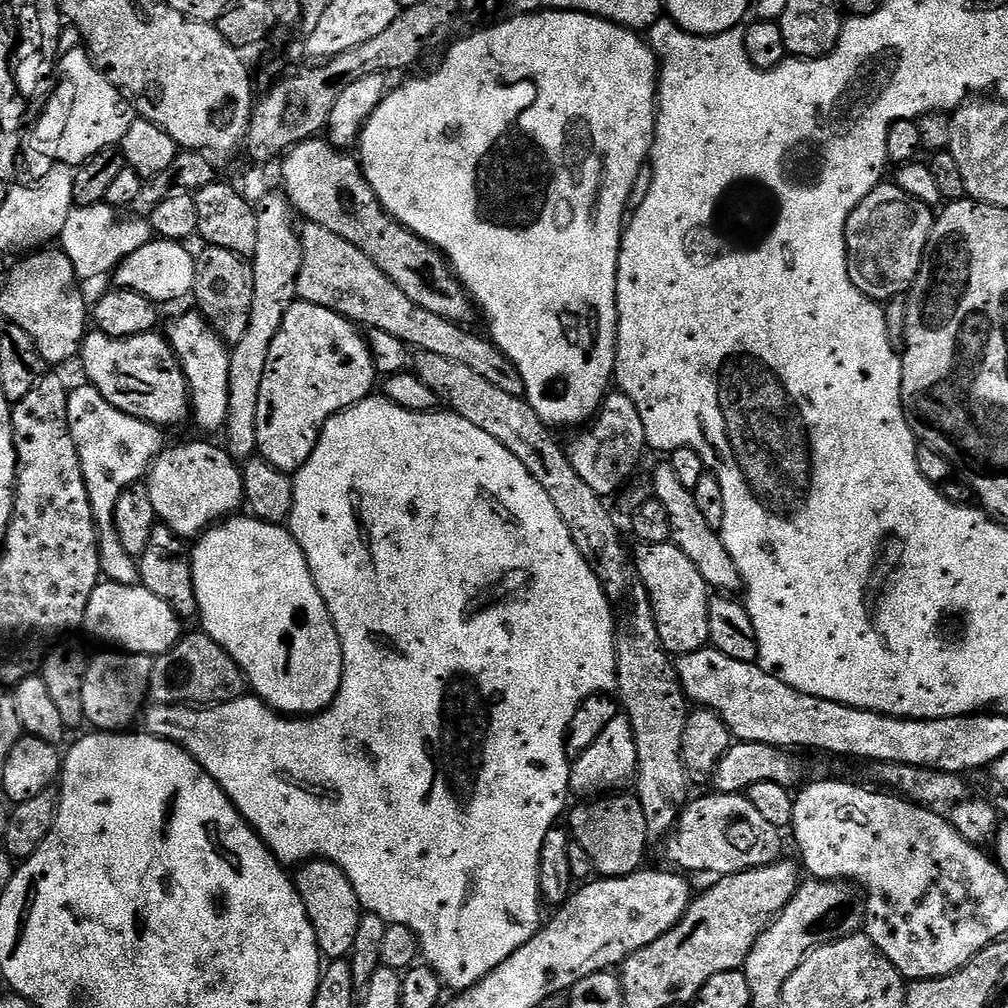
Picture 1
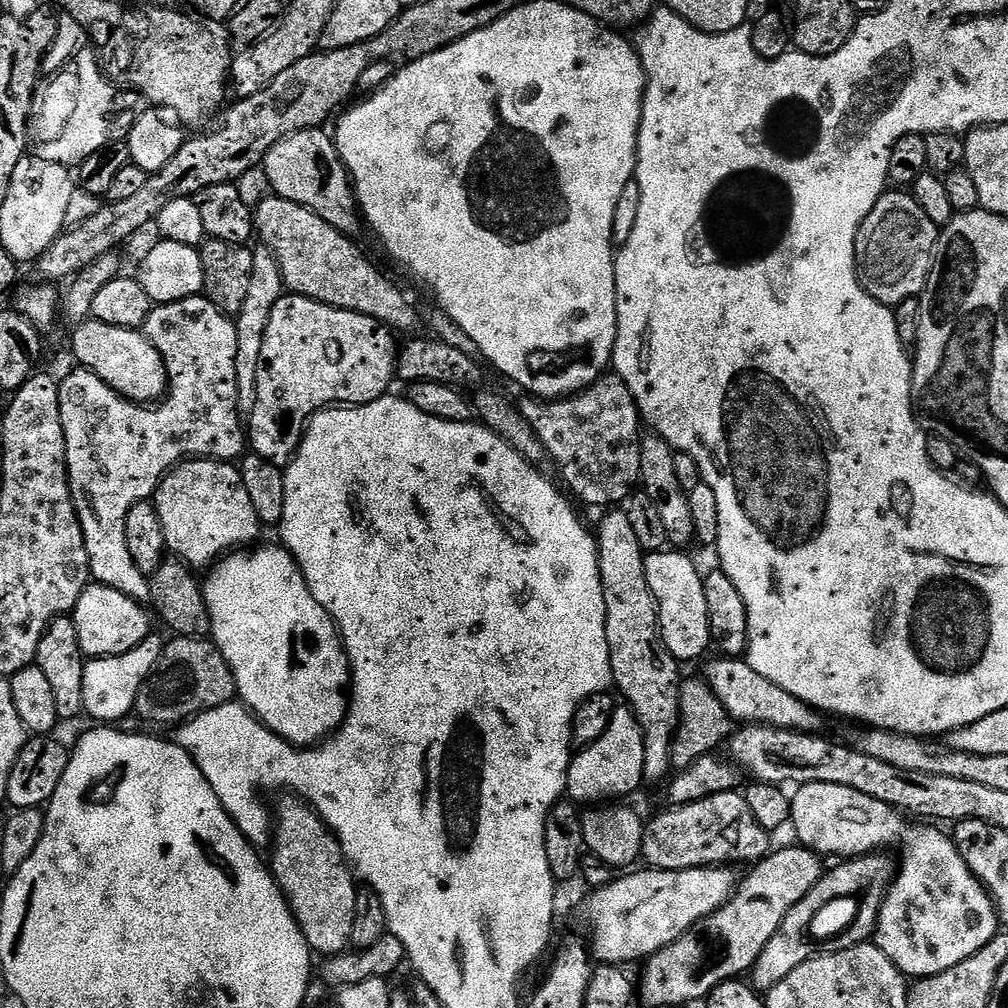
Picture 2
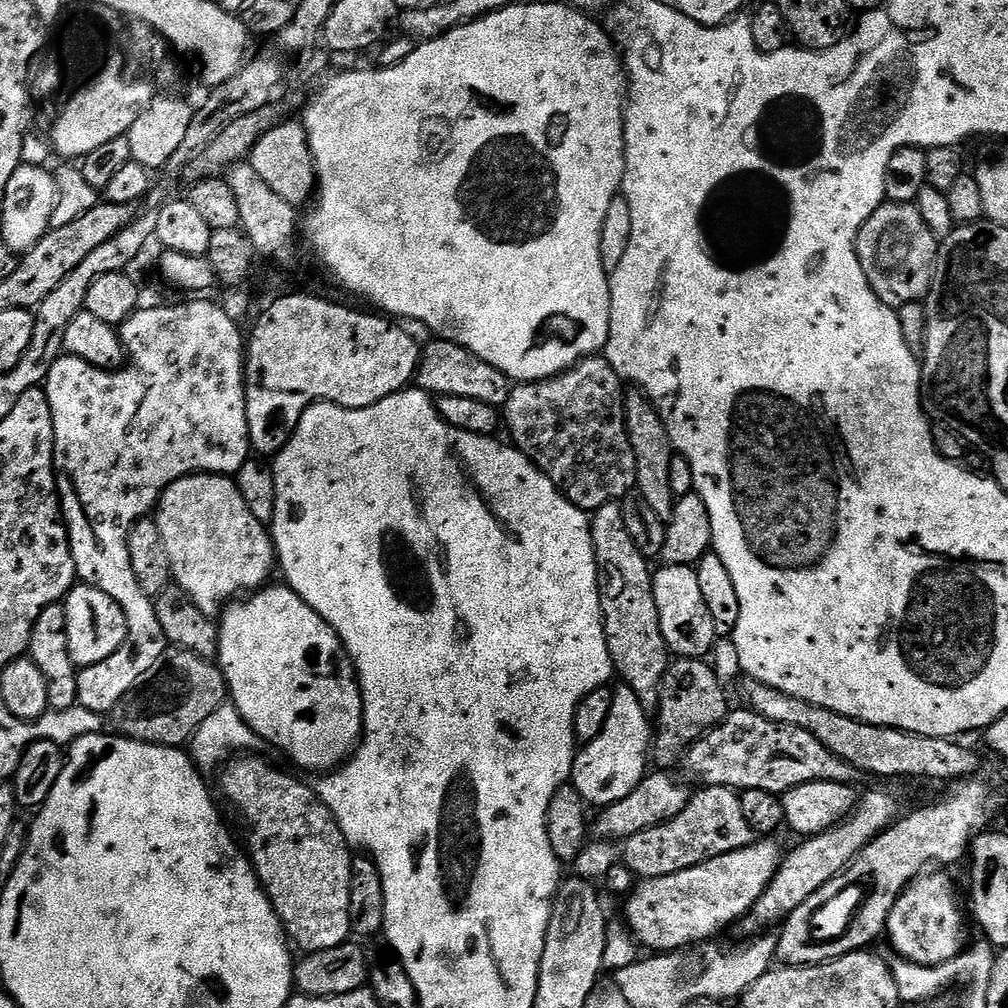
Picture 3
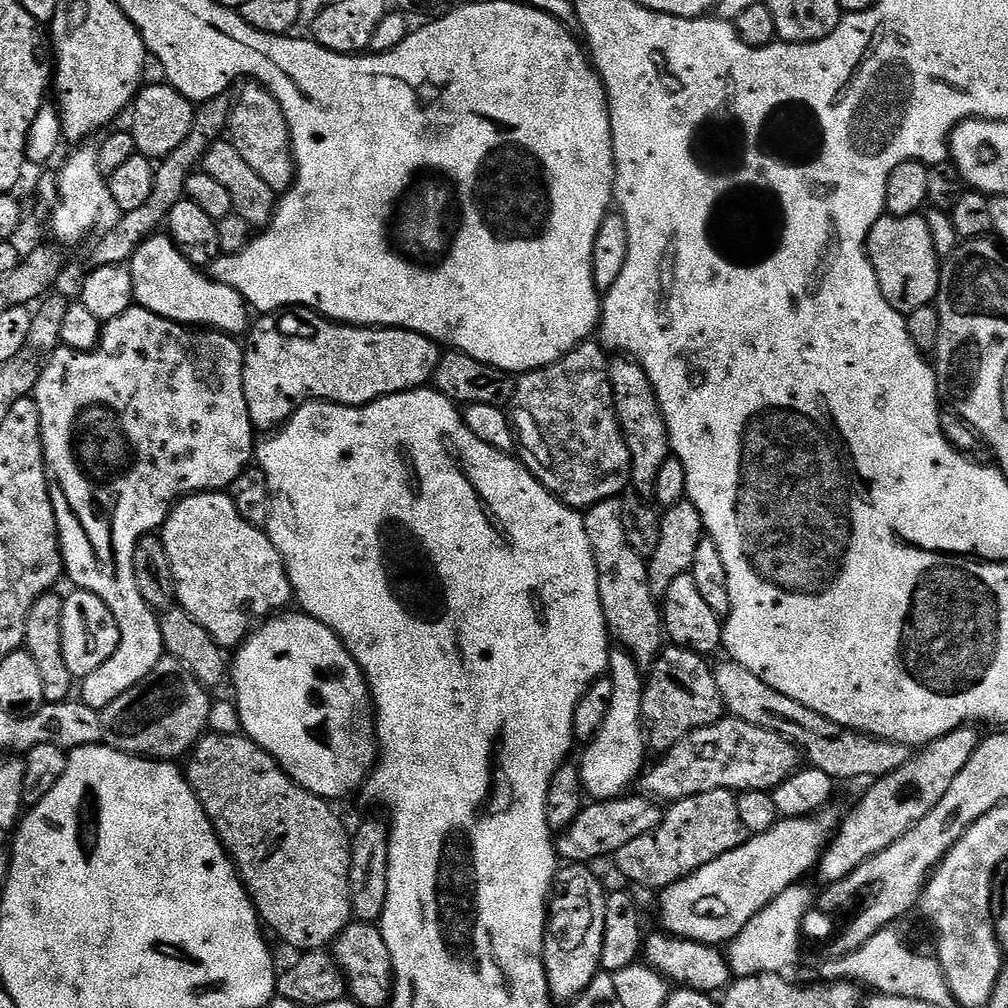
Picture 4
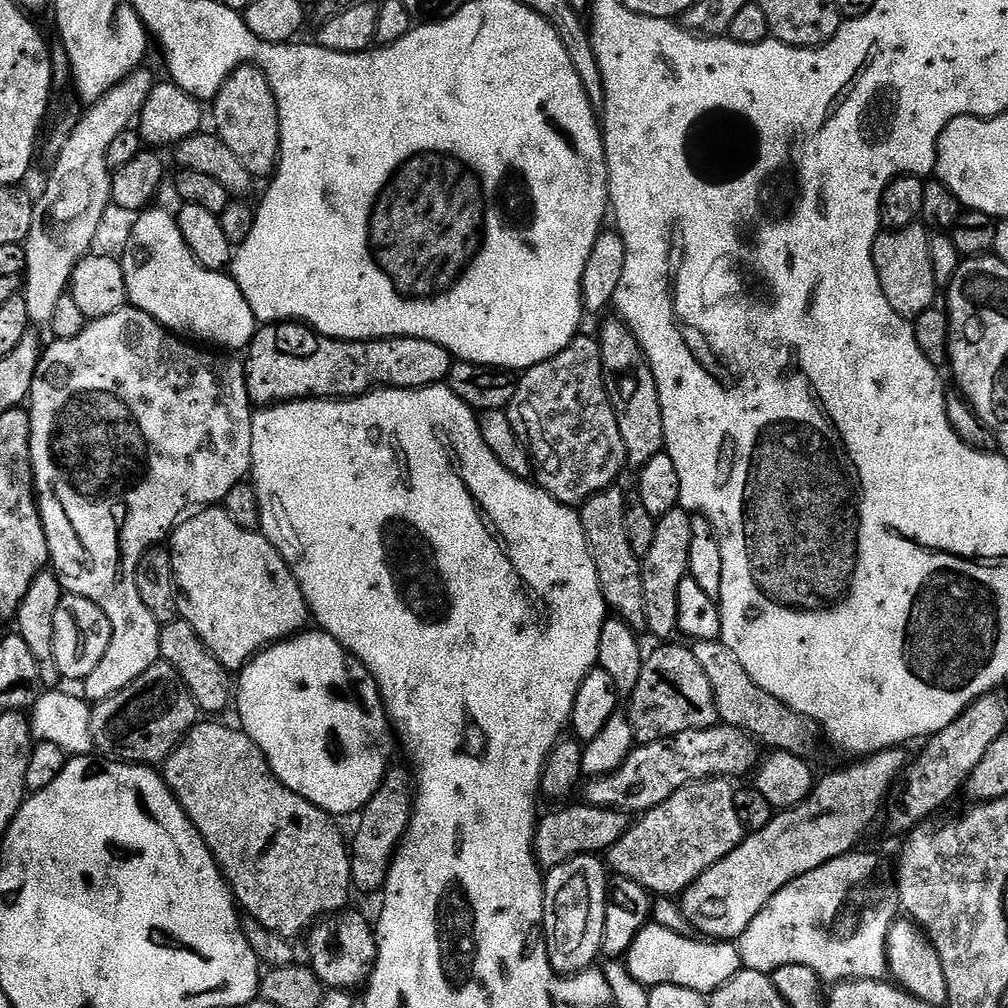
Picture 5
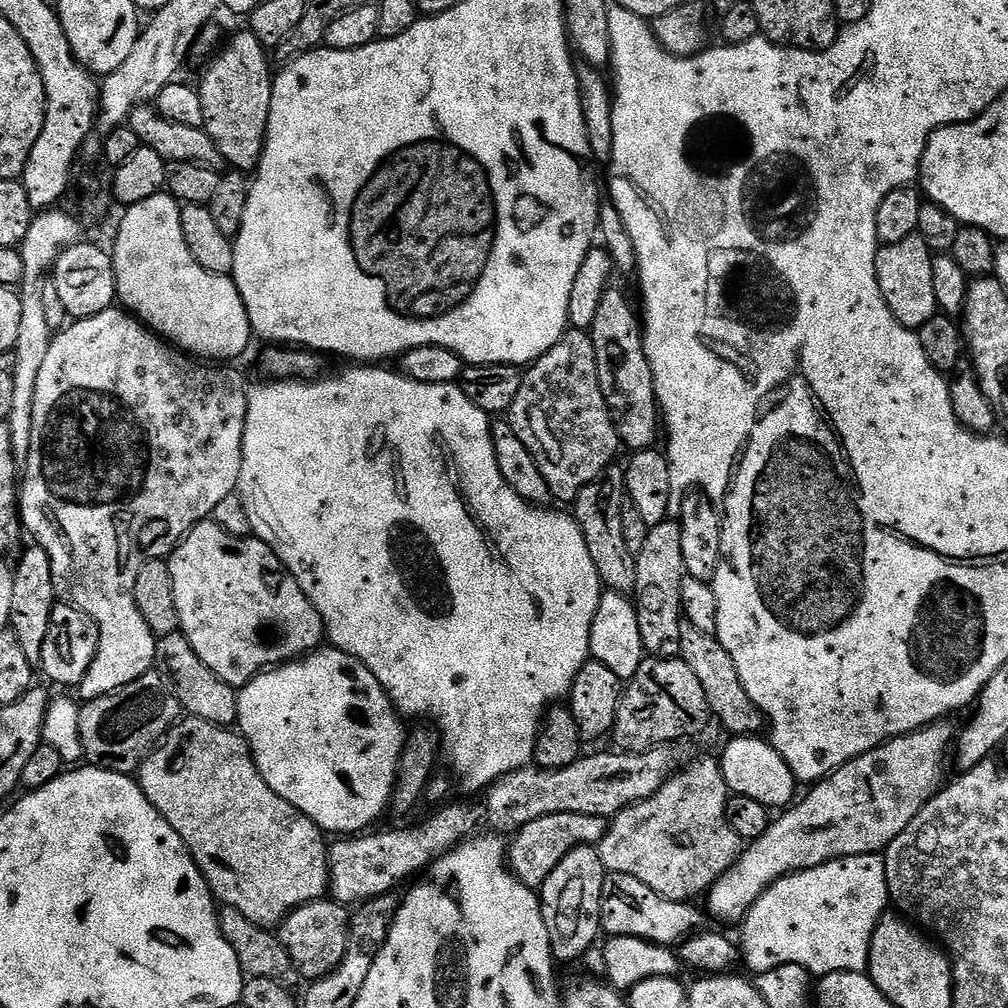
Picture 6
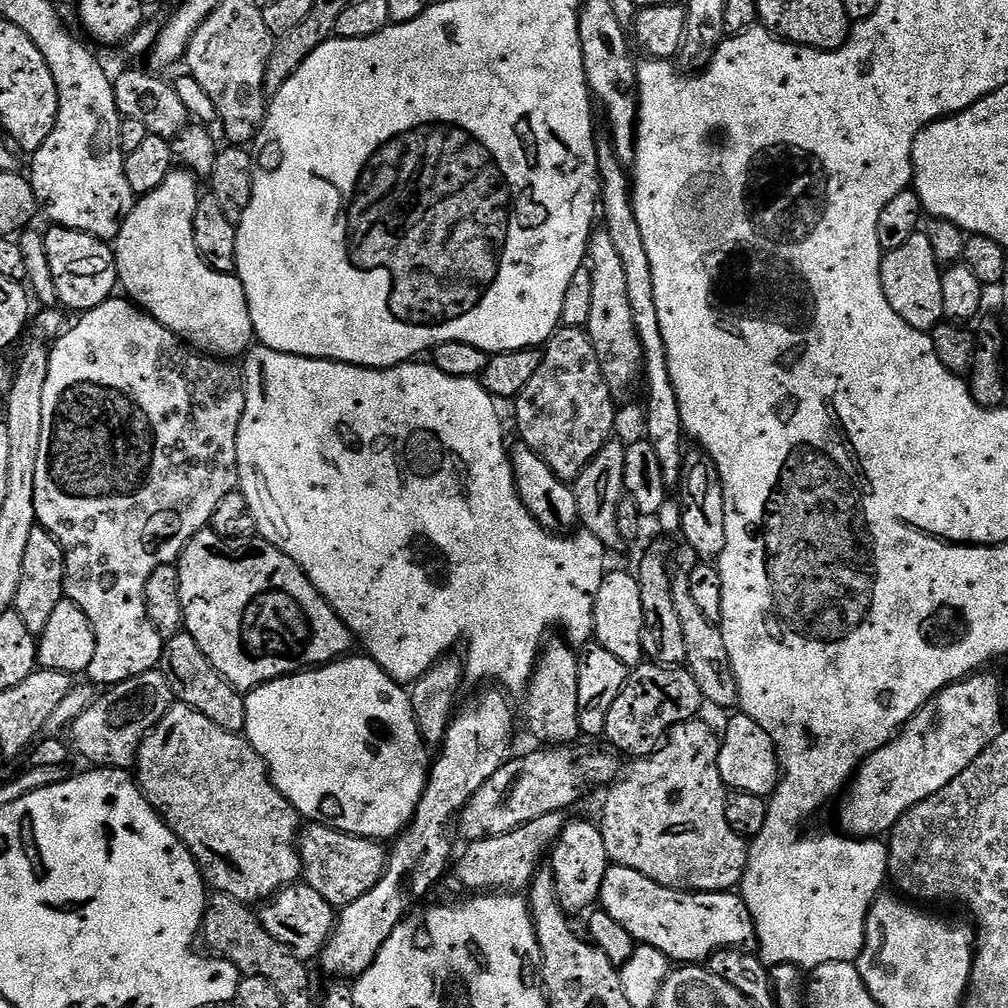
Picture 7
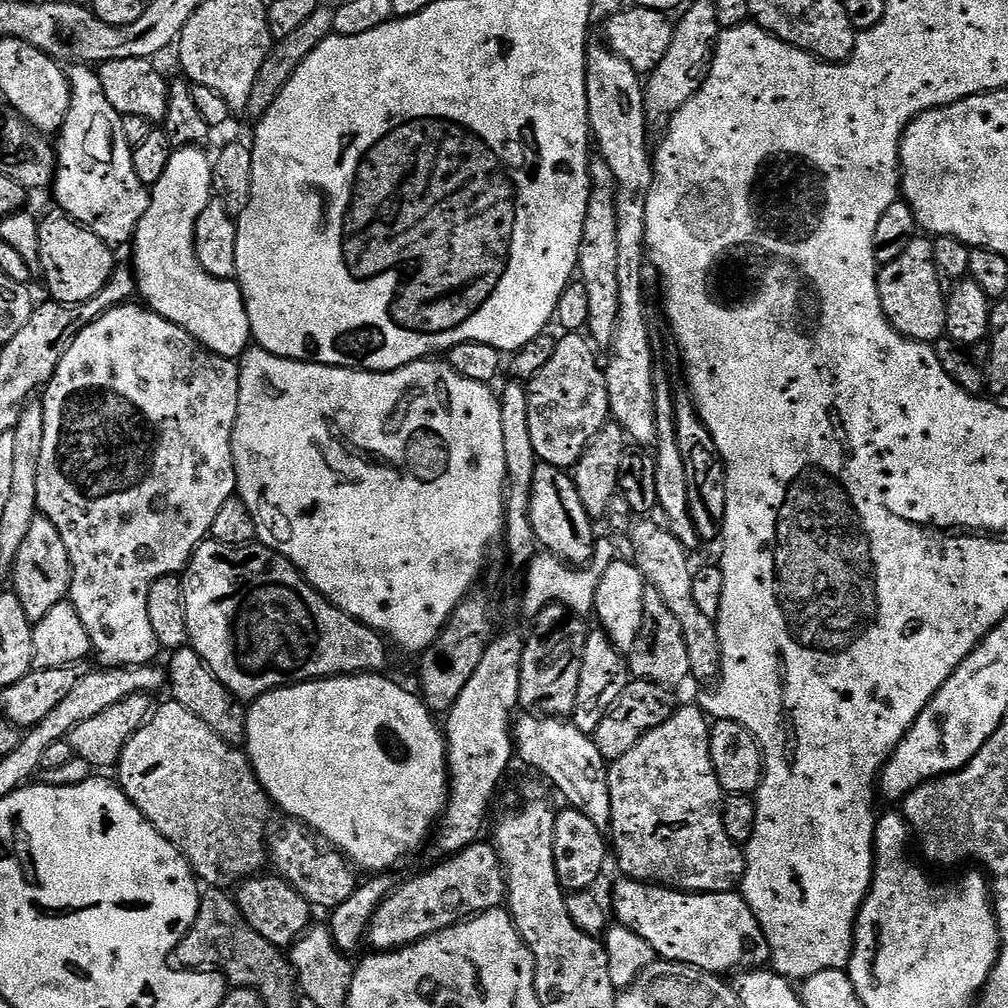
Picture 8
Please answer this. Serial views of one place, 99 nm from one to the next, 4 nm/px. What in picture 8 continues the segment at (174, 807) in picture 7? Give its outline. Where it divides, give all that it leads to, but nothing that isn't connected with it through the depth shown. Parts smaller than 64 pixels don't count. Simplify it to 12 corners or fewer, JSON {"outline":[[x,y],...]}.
{"outline":[[175,702],[118,783],[205,885],[265,871],[274,805]]}

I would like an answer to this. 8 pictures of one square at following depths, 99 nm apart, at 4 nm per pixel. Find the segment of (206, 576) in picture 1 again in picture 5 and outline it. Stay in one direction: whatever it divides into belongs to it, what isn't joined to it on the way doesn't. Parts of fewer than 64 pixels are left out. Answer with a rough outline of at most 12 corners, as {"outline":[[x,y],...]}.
{"outline":[[323,630],[239,669],[239,727],[333,818],[384,785],[376,677]]}

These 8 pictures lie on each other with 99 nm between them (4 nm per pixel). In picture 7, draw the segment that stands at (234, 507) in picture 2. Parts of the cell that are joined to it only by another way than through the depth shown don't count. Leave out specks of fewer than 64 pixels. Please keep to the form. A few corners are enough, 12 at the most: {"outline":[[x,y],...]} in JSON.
{"outline":[[265,540],[180,555],[184,627],[247,694],[352,631]]}

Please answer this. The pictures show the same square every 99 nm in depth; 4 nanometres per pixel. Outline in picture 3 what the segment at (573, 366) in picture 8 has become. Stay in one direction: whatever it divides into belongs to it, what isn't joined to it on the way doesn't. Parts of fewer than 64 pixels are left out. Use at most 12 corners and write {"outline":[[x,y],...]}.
{"outline":[[602,354],[513,387],[502,416],[574,506],[636,488]]}

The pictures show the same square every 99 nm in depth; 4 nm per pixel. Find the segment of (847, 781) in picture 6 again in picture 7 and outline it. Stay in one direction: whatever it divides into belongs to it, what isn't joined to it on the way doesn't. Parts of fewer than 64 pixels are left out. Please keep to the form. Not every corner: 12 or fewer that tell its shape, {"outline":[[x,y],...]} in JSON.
{"outline":[[1000,680],[943,688],[861,760],[853,838],[891,833],[995,742]]}

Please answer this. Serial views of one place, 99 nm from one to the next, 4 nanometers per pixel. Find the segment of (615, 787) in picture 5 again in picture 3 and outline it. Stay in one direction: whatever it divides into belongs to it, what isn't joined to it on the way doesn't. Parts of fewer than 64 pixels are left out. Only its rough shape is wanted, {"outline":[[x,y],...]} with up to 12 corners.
{"outline":[[729,711],[684,754],[705,788],[783,794],[858,773],[814,734]]}

